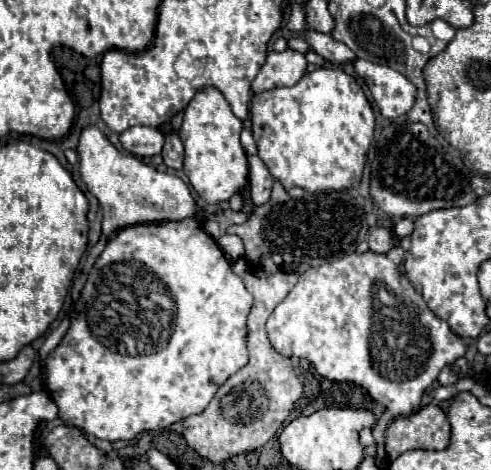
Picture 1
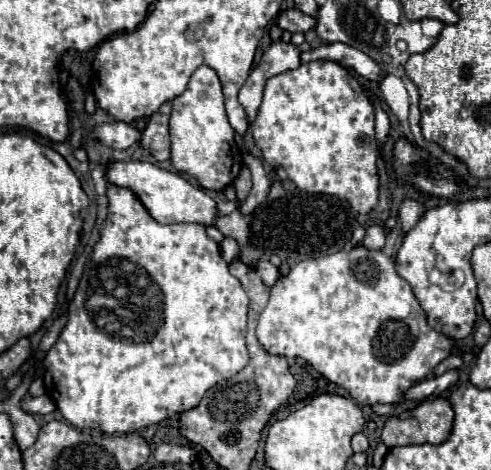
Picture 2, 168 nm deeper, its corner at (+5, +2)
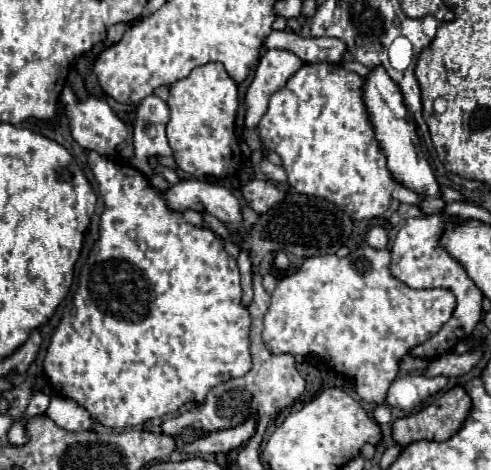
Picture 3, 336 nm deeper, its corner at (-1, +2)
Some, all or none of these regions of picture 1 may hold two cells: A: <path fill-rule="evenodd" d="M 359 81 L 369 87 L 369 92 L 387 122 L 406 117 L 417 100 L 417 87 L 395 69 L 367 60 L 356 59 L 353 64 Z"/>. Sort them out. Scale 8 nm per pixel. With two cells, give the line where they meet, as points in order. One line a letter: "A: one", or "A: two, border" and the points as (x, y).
A: one

